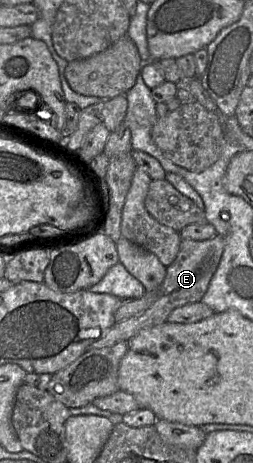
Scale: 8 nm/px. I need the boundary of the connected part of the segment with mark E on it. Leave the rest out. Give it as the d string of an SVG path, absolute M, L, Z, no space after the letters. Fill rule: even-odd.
M217 234L213 238L201 241L182 239L175 260L166 267L166 275L159 287L158 299L144 312L116 322L91 344L91 348L111 346L122 340L128 341L142 329L166 322L168 315L176 307L201 301L219 265L224 247L224 239Z

